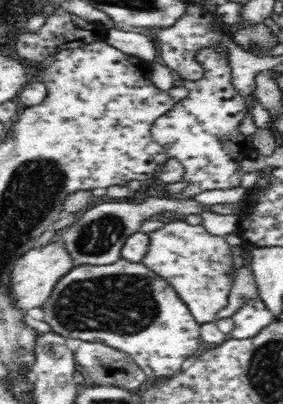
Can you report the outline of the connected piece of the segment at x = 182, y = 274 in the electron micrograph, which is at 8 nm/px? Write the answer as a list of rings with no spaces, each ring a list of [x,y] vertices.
[[[172,220],[148,235],[150,243],[143,264],[171,284],[200,325],[214,322],[217,310],[227,306],[231,290],[229,276],[234,268],[231,246],[225,243],[222,236],[207,232],[203,225]]]

